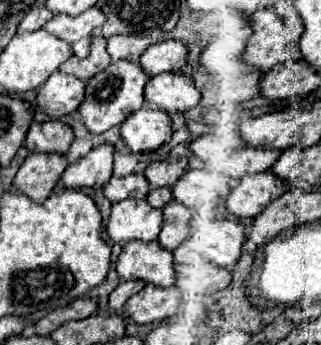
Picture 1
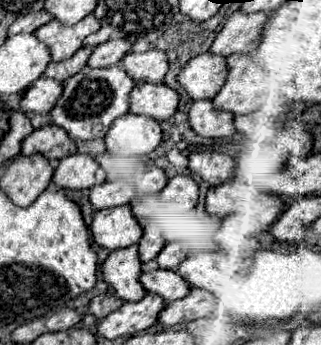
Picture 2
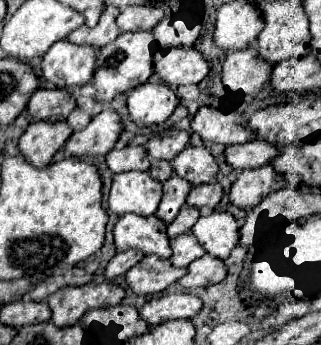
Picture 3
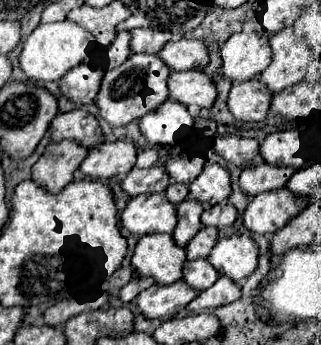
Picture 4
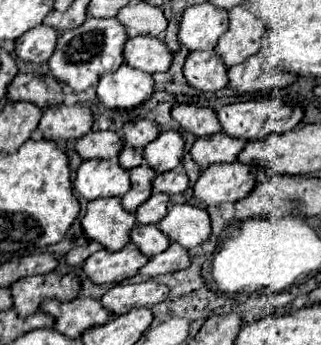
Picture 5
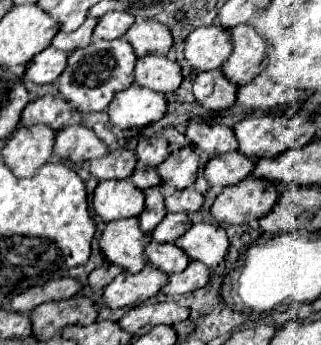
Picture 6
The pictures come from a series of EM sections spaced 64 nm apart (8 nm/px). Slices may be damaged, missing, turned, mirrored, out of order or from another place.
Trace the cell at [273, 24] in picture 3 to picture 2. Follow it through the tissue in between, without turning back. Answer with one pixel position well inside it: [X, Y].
[240, 95]

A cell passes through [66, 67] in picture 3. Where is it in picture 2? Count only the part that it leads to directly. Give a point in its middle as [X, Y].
[41, 96]

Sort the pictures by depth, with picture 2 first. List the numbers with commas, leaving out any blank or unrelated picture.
2, 6, 5, 4, 1, 3

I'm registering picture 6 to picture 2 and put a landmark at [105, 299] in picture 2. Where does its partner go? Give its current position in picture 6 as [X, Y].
[101, 272]

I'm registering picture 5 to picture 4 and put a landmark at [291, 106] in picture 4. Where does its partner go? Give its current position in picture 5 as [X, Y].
[253, 75]

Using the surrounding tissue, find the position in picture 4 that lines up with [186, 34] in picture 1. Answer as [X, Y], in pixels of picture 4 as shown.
[215, 29]

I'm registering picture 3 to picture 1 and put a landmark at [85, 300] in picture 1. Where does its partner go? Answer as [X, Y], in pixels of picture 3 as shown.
[77, 271]

